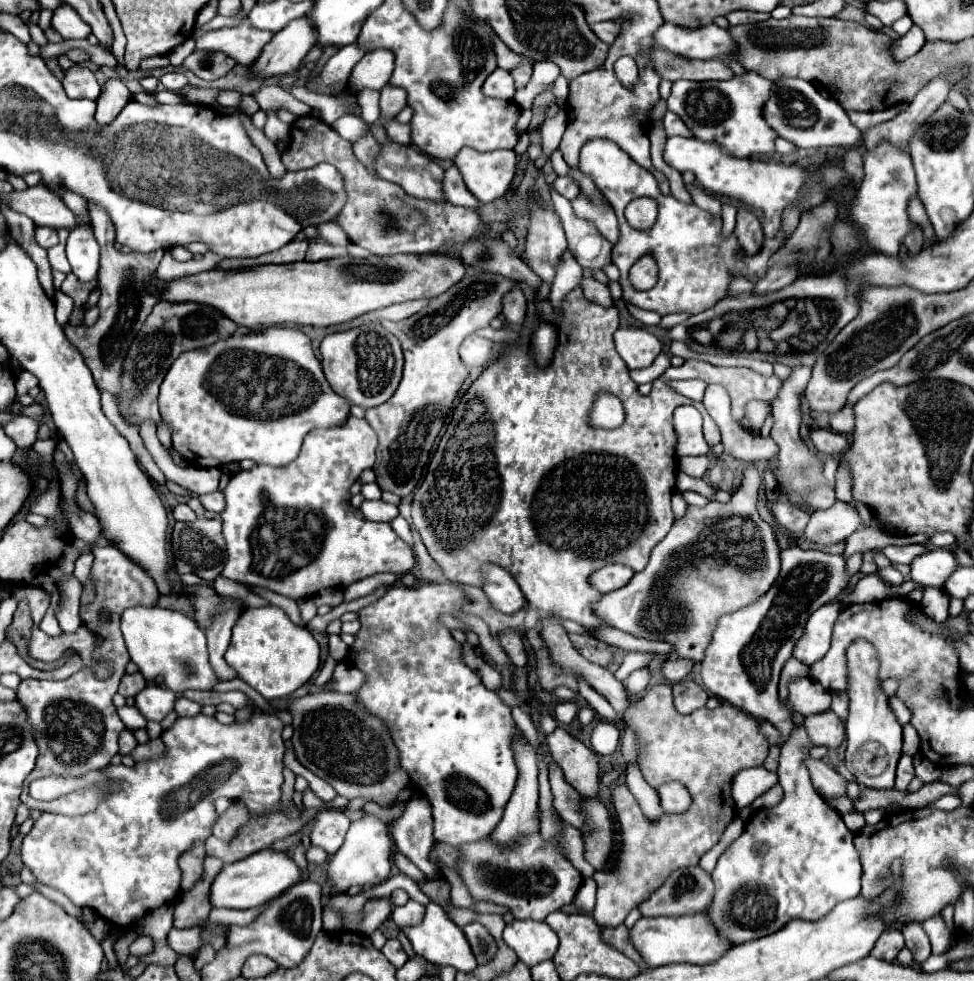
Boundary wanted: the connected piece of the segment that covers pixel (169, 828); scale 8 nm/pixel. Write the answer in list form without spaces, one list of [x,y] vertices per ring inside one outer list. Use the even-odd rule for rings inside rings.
[[[264,711],[252,713],[252,717],[246,723],[232,723],[232,725],[222,725],[214,717],[206,717],[202,713],[198,713],[196,717],[178,717],[176,723],[162,733],[162,741],[166,745],[164,757],[150,759],[150,761],[140,761],[134,767],[110,765],[110,767],[106,767],[102,771],[88,773],[86,777],[80,777],[80,779],[62,779],[62,777],[56,777],[56,783],[74,783],[72,785],[74,791],[78,791],[78,789],[90,789],[90,787],[94,787],[94,783],[102,783],[102,779],[114,779],[114,781],[118,781],[118,789],[114,793],[108,793],[98,803],[98,807],[92,813],[80,815],[80,817],[66,817],[66,815],[56,815],[56,813],[42,813],[40,819],[34,823],[32,831],[24,837],[24,843],[22,843],[22,861],[24,861],[24,865],[28,865],[32,869],[32,873],[36,875],[36,879],[40,883],[62,891],[78,907],[90,907],[90,909],[94,909],[108,923],[112,923],[116,927],[128,927],[132,923],[138,923],[148,911],[152,911],[156,907],[162,907],[166,903],[172,903],[180,895],[178,891],[180,891],[182,871],[178,869],[178,859],[188,849],[192,849],[194,841],[206,841],[210,837],[212,825],[218,819],[218,813],[214,809],[214,801],[218,797],[226,797],[230,801],[238,801],[240,799],[248,807],[250,815],[258,815],[258,817],[268,815],[268,813],[282,813],[284,811],[284,805],[282,805],[282,783],[284,783],[284,779],[282,779],[282,769],[284,769],[282,757],[284,757],[286,747],[284,747],[284,741],[280,737],[282,729],[284,729],[284,723],[274,713],[264,713]]]

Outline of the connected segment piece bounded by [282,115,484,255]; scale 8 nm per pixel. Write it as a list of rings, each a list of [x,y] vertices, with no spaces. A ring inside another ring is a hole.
[[[298,117],[290,131],[290,145],[282,153],[282,163],[290,171],[314,167],[318,163],[330,163],[338,167],[344,177],[348,201],[342,209],[338,223],[350,237],[352,243],[368,249],[374,255],[396,255],[396,253],[440,253],[460,247],[474,237],[484,233],[482,219],[474,209],[456,207],[448,201],[430,201],[408,195],[400,185],[384,181],[370,173],[352,153],[352,143],[342,139],[330,125],[318,117]]]

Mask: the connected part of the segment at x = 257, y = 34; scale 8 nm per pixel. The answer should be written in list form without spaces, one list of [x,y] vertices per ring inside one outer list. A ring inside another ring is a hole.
[[[244,19],[234,29],[218,29],[218,31],[206,31],[196,39],[196,49],[202,51],[222,51],[230,55],[240,65],[250,67],[262,53],[262,49],[270,43],[274,33],[270,31],[258,31],[250,25],[248,19]]]

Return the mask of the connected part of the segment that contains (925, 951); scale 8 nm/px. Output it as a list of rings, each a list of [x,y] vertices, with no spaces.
[[[910,923],[906,925],[906,929],[902,929],[904,939],[906,939],[906,947],[912,951],[914,955],[914,963],[920,965],[922,961],[926,961],[930,957],[930,941],[928,935],[924,933],[920,923]]]

